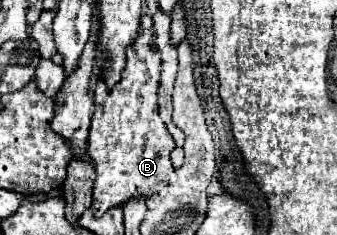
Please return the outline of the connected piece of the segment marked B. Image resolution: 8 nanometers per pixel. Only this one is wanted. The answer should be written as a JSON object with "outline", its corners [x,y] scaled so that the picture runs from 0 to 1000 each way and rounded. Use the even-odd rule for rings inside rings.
{"outline":[[[442,68],[418,77],[418,136],[407,170],[377,204],[377,264],[359,298],[359,340],[341,357],[329,391],[306,349],[282,366],[282,485],[264,545],[258,587],[258,672],[282,706],[282,774],[276,774],[276,919],[300,928],[318,894],[341,877],[365,877],[395,843],[484,843],[501,791],[501,766],[519,749],[519,715],[501,681],[501,647],[513,638],[513,587],[501,579],[472,477],[466,477],[466,374],[478,323],[478,230],[454,204],[454,94]]]}

